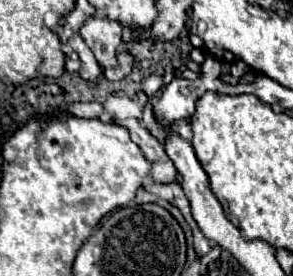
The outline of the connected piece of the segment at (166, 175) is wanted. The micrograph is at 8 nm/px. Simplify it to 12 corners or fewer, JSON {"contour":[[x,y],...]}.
{"contour":[[135,118],[117,120],[151,164],[157,184],[177,182],[177,170],[157,142]]}

